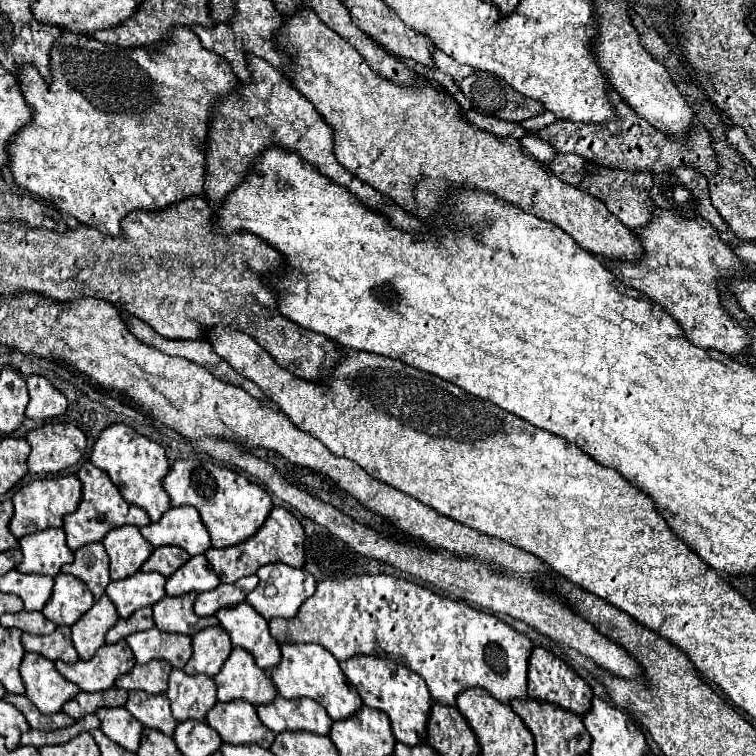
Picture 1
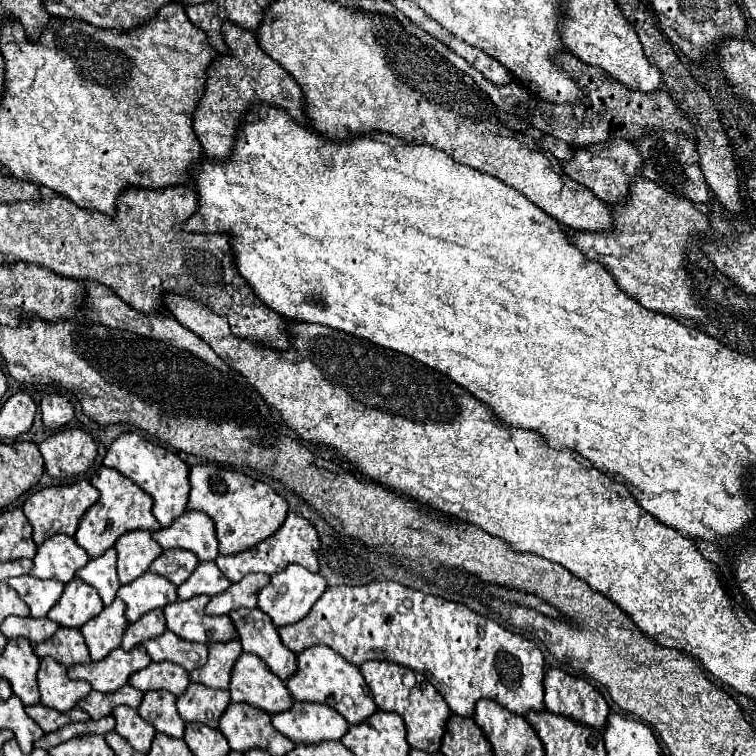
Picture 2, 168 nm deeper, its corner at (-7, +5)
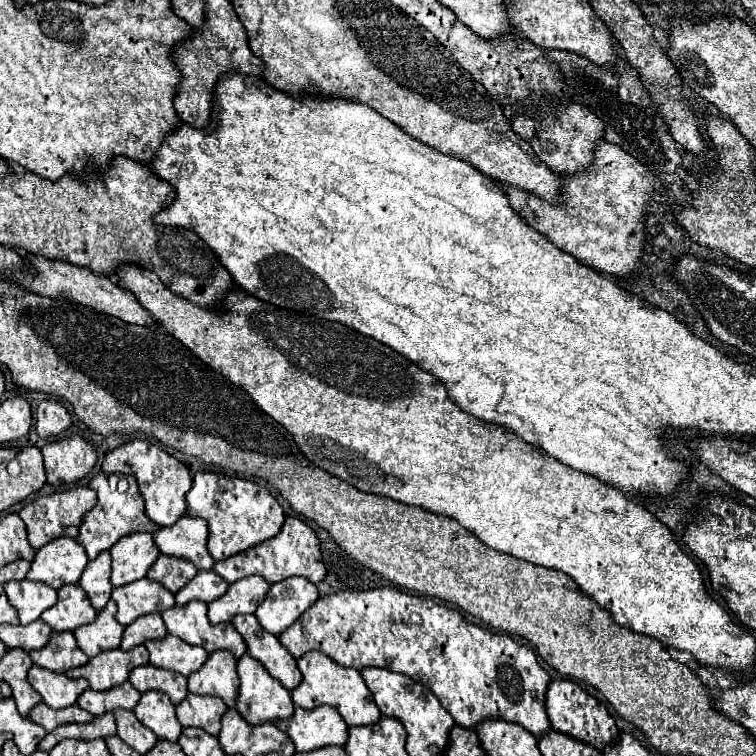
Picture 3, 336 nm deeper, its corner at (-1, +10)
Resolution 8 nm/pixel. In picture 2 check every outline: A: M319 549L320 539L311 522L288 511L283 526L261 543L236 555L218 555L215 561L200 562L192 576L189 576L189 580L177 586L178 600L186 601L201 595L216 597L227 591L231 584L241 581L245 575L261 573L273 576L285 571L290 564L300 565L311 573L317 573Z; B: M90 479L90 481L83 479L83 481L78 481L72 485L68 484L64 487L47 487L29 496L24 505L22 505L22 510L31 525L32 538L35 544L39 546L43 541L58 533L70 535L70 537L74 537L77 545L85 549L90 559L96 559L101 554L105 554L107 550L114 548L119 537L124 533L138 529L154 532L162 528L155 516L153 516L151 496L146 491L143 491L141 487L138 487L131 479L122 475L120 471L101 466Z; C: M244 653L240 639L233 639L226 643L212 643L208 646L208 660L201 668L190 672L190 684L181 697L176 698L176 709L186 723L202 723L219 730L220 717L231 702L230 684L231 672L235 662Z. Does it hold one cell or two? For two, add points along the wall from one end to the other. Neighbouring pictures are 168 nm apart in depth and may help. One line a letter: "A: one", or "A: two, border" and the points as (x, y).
A: two, border (214, 561), (216, 567), (232, 583)
B: two, border (90, 481), (90, 484), (99, 493), (99, 496), (83, 514), (78, 522), (74, 536)
C: two, border (190, 682), (194, 681), (210, 688), (227, 690)

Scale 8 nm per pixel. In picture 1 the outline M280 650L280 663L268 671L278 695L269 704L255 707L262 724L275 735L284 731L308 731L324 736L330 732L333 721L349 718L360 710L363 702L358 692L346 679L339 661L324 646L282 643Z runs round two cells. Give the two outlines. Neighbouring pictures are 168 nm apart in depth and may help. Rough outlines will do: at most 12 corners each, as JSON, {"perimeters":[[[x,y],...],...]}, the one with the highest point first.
{"perimeters":[[[282,643],[268,671],[280,697],[304,697],[333,721],[363,702],[316,643]],[[276,695],[255,709],[275,735],[324,736],[333,724],[324,707],[305,697]]]}

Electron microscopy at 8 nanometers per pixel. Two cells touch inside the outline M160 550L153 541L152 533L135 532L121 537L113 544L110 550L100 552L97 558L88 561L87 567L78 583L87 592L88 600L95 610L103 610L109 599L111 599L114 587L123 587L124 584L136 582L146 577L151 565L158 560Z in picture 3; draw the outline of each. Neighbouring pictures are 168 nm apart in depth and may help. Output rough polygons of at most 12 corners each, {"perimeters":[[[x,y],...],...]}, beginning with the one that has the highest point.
{"perimeters":[[[152,533],[121,537],[110,549],[111,585],[146,577],[160,550]],[[110,550],[88,561],[78,583],[95,610],[103,610],[111,585]]]}

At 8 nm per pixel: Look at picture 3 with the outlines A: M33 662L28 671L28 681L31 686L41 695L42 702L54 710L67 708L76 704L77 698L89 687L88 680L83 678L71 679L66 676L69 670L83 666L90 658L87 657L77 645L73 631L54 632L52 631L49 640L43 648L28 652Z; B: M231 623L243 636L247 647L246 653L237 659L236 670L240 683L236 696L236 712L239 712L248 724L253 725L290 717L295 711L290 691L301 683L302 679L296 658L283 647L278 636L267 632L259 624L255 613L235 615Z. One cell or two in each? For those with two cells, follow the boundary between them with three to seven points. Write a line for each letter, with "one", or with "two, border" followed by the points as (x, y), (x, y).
A: two, border (33, 663), (53, 671), (65, 673)
B: two, border (246, 653), (248, 652), (254, 657), (289, 691)

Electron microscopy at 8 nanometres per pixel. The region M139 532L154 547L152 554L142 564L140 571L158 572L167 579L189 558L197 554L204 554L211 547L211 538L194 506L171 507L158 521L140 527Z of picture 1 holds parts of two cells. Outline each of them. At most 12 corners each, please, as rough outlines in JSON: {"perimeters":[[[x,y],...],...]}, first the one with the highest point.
{"perimeters":[[[194,506],[171,507],[139,532],[191,557],[211,547]],[[180,546],[154,548],[140,571],[168,579],[191,556]]]}

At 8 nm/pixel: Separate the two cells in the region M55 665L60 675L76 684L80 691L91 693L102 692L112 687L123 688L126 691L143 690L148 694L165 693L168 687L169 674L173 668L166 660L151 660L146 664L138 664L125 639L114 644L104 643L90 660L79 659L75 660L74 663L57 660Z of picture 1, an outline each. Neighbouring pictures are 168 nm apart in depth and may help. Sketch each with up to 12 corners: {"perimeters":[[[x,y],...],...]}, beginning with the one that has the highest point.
{"perimeters":[[[125,639],[90,660],[55,661],[80,691],[102,692],[137,664]],[[166,660],[135,664],[115,687],[165,693],[173,666]]]}

